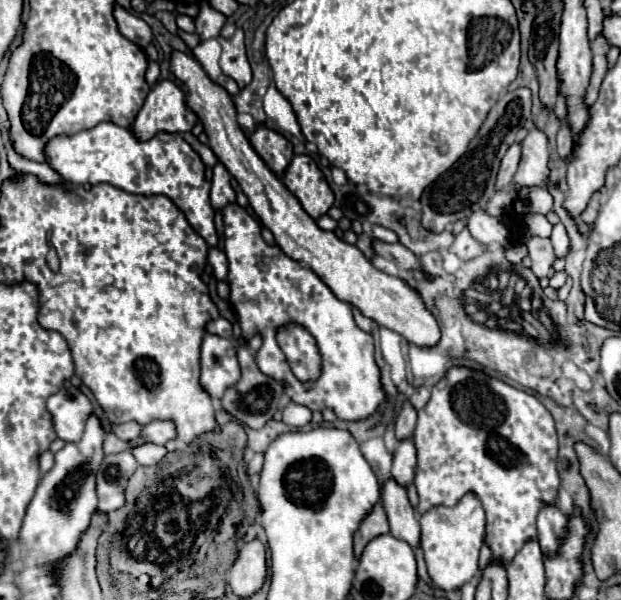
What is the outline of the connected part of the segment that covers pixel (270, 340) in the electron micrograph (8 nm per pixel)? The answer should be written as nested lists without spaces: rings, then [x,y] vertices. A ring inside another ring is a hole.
[[[237,203],[223,209],[225,241],[223,249],[229,263],[229,301],[237,313],[245,339],[255,333],[263,337],[263,345],[255,353],[259,371],[271,379],[285,383],[285,393],[311,411],[333,409],[339,419],[361,421],[377,411],[385,399],[381,371],[373,355],[371,333],[361,331],[351,315],[351,305],[333,295],[333,291],[305,265],[287,257],[279,247],[271,247],[261,237],[259,223]],[[283,323],[301,323],[317,339],[323,355],[323,373],[313,383],[301,383],[291,373],[283,351],[277,345],[275,329]]]

